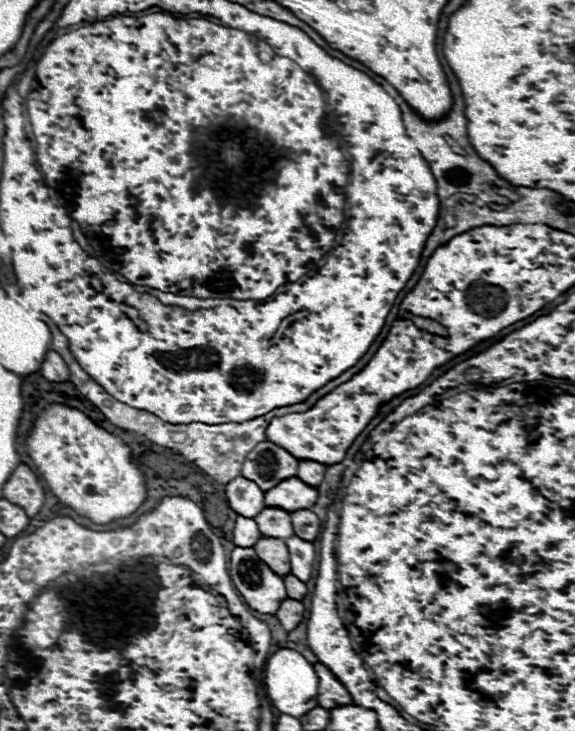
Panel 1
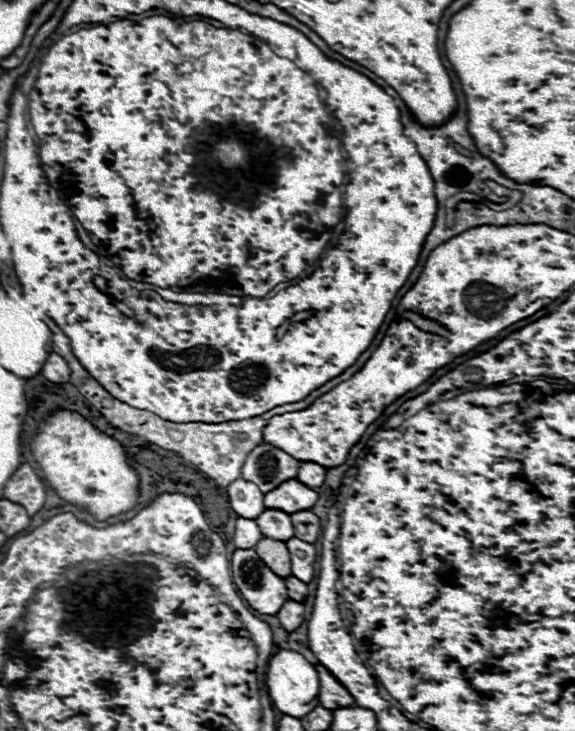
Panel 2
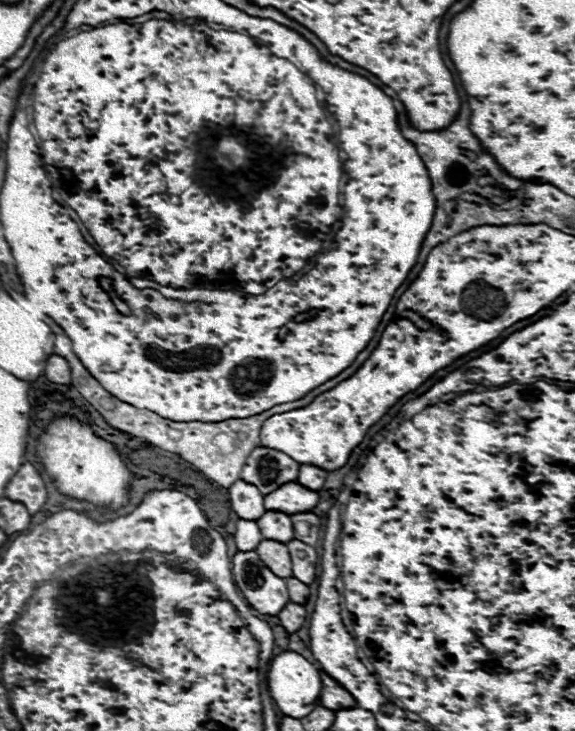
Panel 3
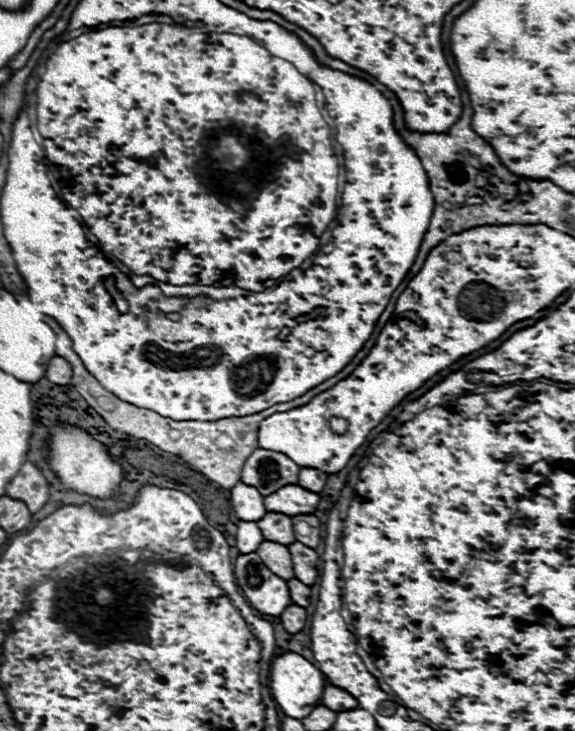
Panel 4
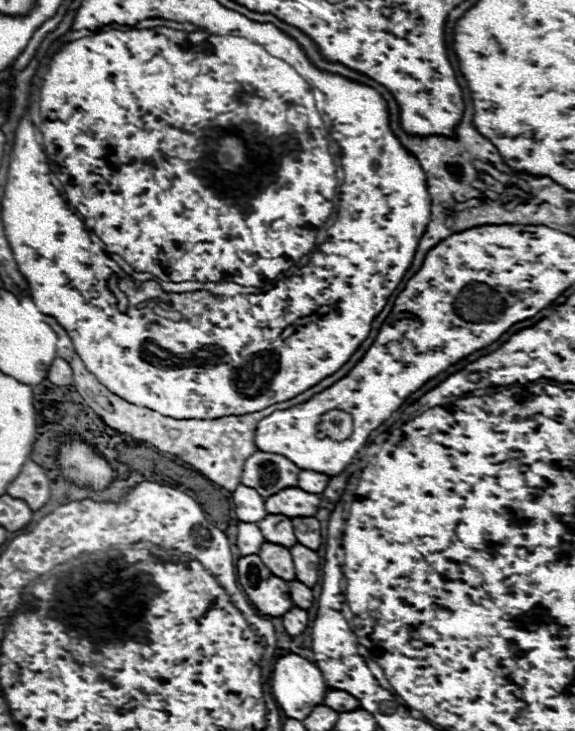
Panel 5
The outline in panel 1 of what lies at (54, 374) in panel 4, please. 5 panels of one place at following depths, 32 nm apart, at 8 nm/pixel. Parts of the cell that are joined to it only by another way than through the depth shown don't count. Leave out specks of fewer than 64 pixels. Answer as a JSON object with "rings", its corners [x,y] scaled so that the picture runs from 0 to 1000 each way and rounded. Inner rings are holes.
{"rings":[[[83,479],[80,490],[77,490],[73,501],[70,501],[70,512],[87,523],[115,523],[122,517],[122,506],[118,506],[115,495],[94,479]]]}

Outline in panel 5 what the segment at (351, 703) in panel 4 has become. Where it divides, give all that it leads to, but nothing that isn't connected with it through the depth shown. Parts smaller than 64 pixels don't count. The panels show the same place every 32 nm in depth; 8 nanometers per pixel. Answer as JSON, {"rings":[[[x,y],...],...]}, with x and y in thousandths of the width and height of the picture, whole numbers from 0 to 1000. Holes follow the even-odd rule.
{"rings":[[[577,941],[567,944],[563,963],[584,974],[612,974],[612,971],[626,969],[626,963],[609,949],[602,949],[595,944],[577,944]]]}

